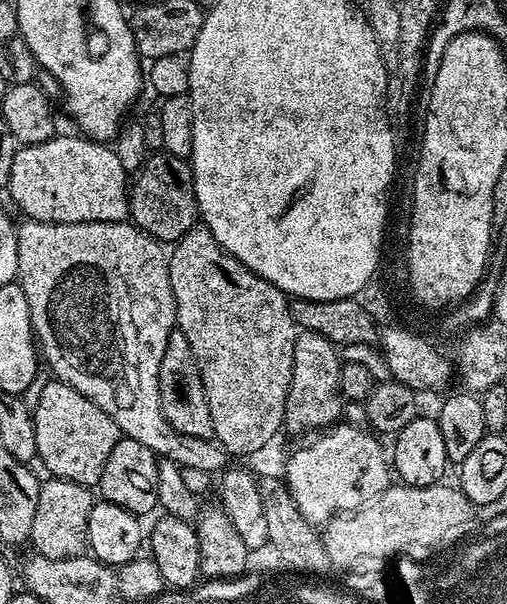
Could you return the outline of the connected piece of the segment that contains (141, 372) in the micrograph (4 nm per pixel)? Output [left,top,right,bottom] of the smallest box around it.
[16,220,230,475]

